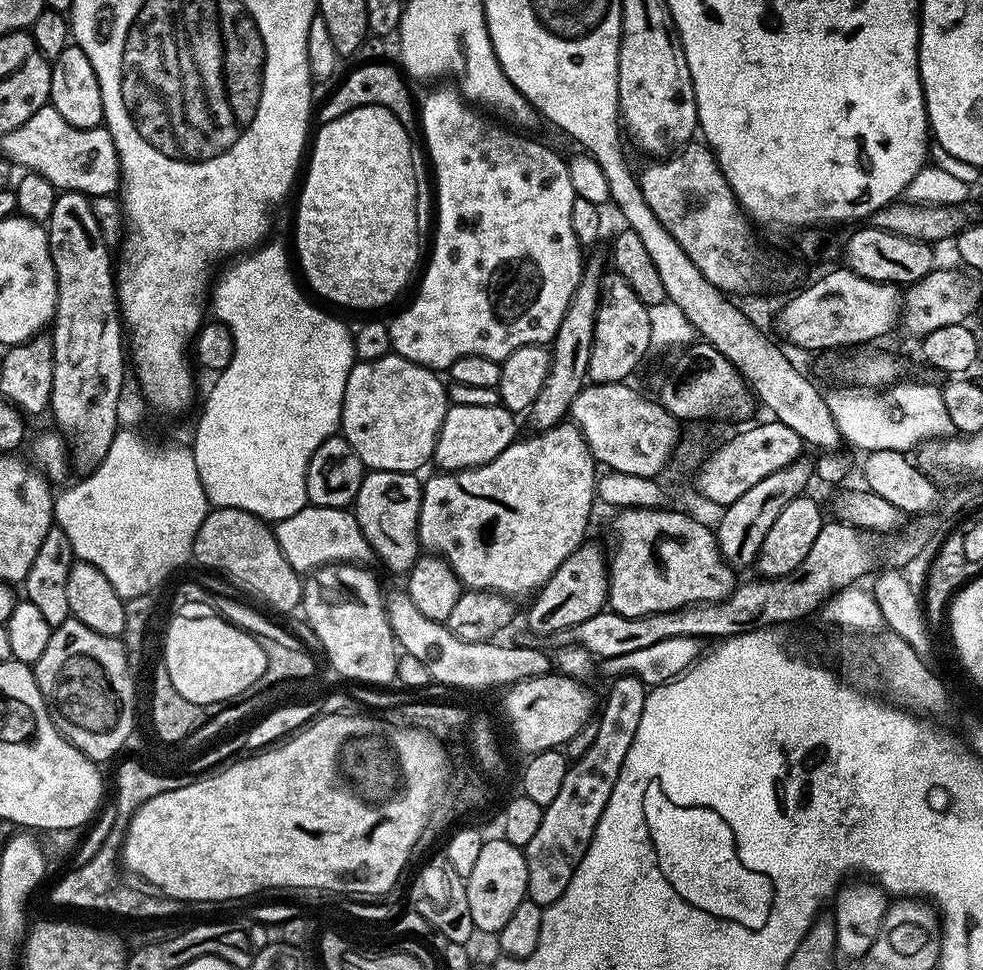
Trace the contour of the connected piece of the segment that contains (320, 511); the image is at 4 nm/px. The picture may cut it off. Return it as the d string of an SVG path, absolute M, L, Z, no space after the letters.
M308 505L290 518L279 520L273 527L279 548L296 572L307 574L327 564L356 563L372 560L372 547L366 542L355 513L348 508Z

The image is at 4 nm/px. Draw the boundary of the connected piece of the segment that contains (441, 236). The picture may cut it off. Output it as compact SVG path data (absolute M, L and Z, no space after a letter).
M444 86L433 87L436 89L426 93L424 101L419 101L418 104L418 128L419 131L424 131L424 144L428 147L428 156L432 159L433 166L436 167L436 245L432 248L432 261L424 272L424 281L420 284L416 301L401 316L390 320L388 329L395 355L420 364L423 368L448 370L454 362L458 362L458 358L481 356L502 362L511 352L522 346L547 345L551 342L556 337L558 326L562 326L562 318L570 306L570 300L574 298L574 292L578 290L578 282L586 264L583 259L580 261L582 245L578 238L574 238L574 226L570 226L570 206L574 206L577 194L574 186L570 186L565 157L560 157L554 149L547 148L536 140L527 140L524 137L527 135L481 114L465 101L455 87L440 87Z

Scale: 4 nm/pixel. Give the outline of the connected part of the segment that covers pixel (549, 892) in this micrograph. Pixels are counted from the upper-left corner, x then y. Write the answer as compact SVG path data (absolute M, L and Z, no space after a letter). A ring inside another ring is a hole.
M624 675L617 676L607 686L608 697L604 700L604 709L598 712L598 734L594 742L590 742L586 754L571 761L554 802L544 808L538 834L522 849L528 863L527 899L542 909L566 894L566 886L570 886L570 878L574 878L574 870L594 838L602 810L606 810L610 794L614 794L614 782L618 782L626 754L630 754L630 742L638 734L638 722L642 722L642 706L649 693L646 685L634 675Z

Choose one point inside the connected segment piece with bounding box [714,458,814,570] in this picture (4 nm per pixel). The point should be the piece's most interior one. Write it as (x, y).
(744, 524)

